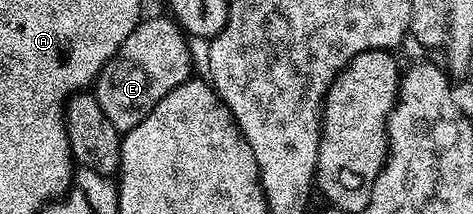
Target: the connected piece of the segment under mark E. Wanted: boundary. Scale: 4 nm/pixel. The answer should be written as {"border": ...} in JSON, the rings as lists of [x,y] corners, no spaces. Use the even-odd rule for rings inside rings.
{"border":[[[164,16],[140,19],[129,38],[121,42],[114,58],[101,69],[93,85],[97,102],[101,110],[105,110],[105,118],[113,122],[120,134],[126,134],[142,122],[169,90],[192,79],[188,37],[174,19]]]}

